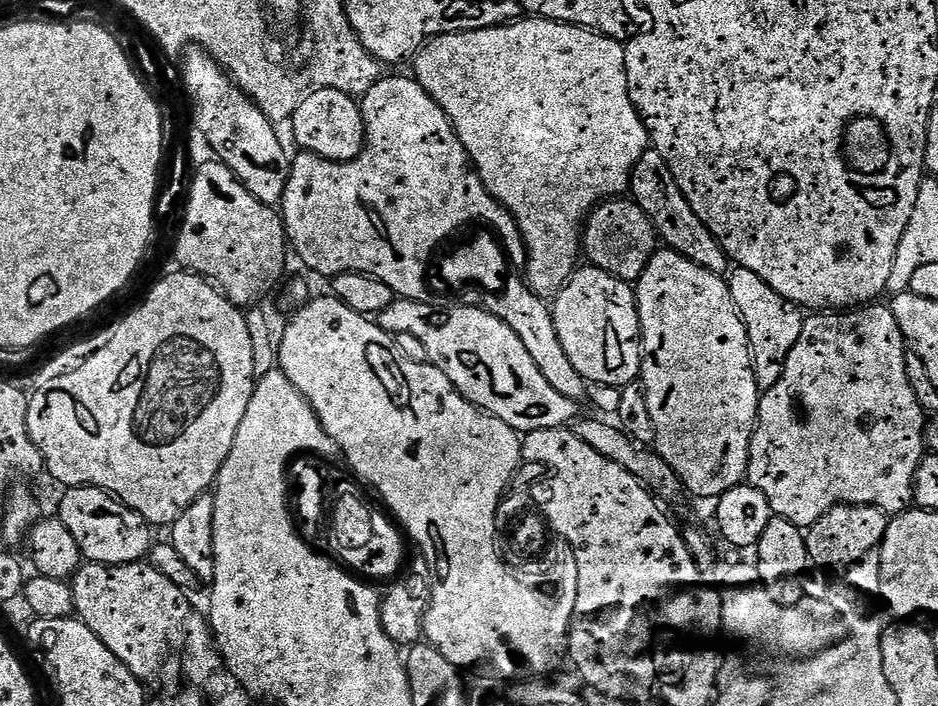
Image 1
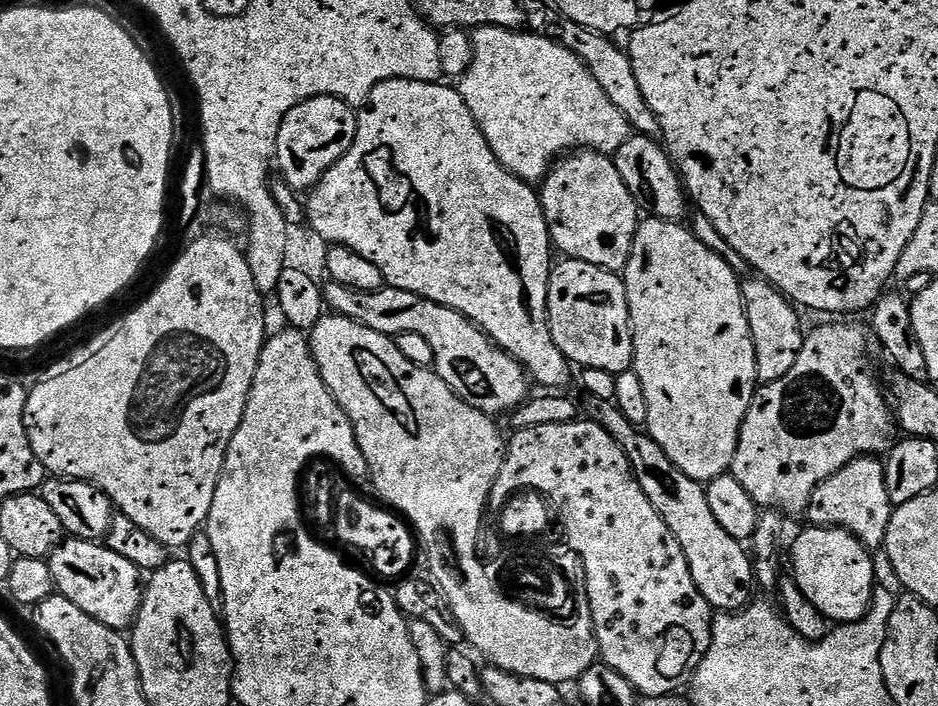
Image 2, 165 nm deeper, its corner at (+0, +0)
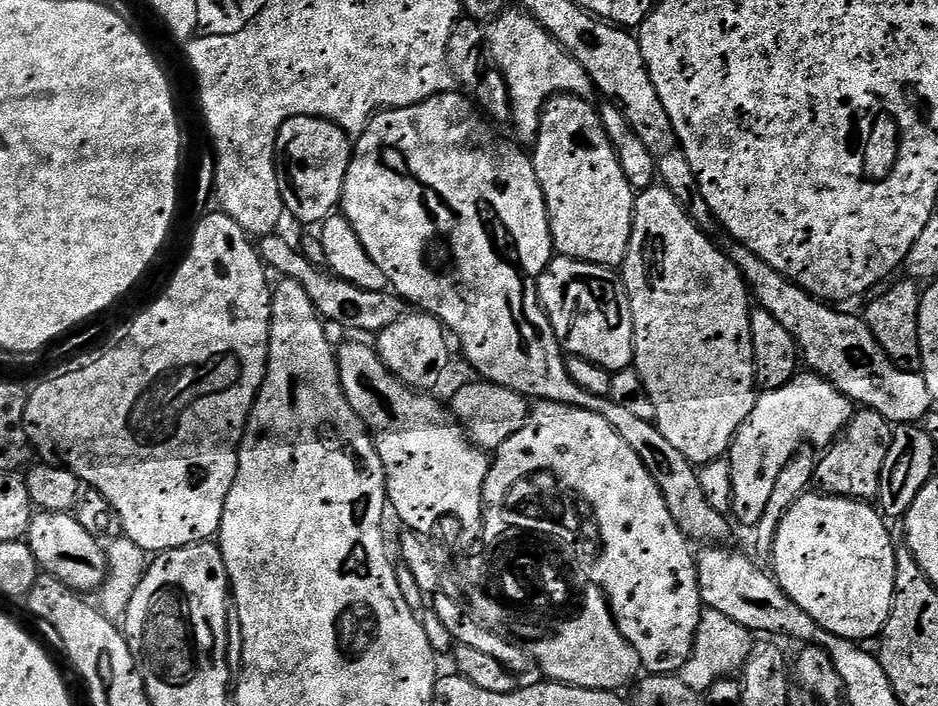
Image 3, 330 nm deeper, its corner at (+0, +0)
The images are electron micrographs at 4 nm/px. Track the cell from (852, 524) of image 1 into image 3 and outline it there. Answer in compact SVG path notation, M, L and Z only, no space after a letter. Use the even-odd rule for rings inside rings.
M867 410L857 411L844 431L817 459L815 483L820 483L824 487L821 489L830 496L846 496L850 500L865 502L875 501L880 495L882 466L890 450L893 431L893 425L889 424L886 418L882 418L882 414Z

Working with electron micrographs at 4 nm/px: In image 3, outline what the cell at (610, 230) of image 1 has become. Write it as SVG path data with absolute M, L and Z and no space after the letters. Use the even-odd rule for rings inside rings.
M561 94L553 96L544 105L544 112L538 121L540 133L534 141L536 152L531 153L532 165L544 191L553 249L559 255L568 256L572 260L616 270L623 265L630 246L636 196L630 182L626 182L626 174L622 174L618 154L600 121L597 105L592 105L592 102L583 96Z

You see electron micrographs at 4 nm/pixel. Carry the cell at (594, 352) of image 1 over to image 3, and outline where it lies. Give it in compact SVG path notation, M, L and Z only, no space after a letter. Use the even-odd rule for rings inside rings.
M557 255L544 267L544 272L538 281L538 295L540 307L550 318L560 347L568 356L586 358L598 366L607 368L611 373L621 372L633 363L634 330L632 329L632 311L628 301L628 291L624 289L623 279L613 269Z

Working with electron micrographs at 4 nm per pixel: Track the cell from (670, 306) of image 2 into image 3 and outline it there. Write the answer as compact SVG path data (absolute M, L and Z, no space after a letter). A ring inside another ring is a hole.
M645 188L636 196L632 237L622 265L632 311L634 367L652 399L656 429L697 466L719 460L727 453L758 395L750 334L752 312L748 308L750 288L740 269L708 240L668 188Z

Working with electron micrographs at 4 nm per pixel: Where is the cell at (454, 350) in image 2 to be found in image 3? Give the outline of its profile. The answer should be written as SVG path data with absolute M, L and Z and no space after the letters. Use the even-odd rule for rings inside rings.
M273 234L259 239L258 251L265 265L274 268L281 277L294 280L303 286L310 300L314 302L316 311L325 321L340 324L343 330L373 332L379 334L401 319L406 312L405 301L391 291L364 291L360 287L347 283L329 271L313 265L304 257L302 251L287 245L284 234Z

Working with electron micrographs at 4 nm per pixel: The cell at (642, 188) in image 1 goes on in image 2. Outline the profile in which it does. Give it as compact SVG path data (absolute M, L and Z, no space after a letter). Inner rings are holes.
M633 134L622 147L614 154L618 172L622 174L622 180L626 182L626 186L630 190L637 202L645 209L649 208L651 215L657 220L674 220L683 221L684 215L688 212L688 204L690 208L690 200L686 195L686 189L681 181L680 174L676 170L676 165L672 163L671 156L668 155L665 145L659 139L651 140L648 134Z

